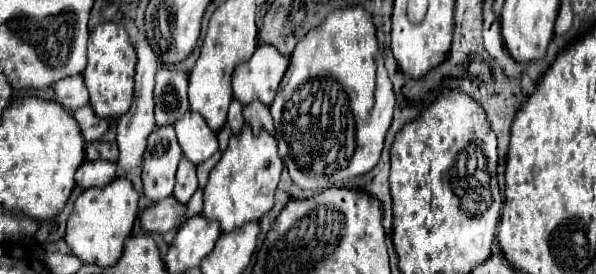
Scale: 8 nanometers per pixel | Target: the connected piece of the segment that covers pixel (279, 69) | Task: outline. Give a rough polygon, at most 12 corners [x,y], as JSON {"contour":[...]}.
{"contour":[[272,45],[232,75],[234,97],[242,105],[258,99],[268,107],[290,59]]}

